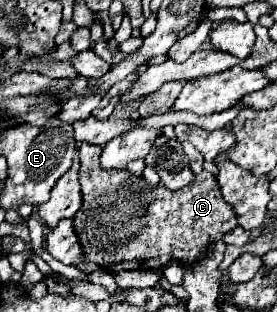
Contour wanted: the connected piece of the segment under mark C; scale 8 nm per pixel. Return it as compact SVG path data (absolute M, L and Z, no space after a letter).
M79 146L83 206L75 214L73 224L83 244L85 258L103 266L107 272L155 270L165 266L171 258L191 266L203 256L211 242L221 240L225 232L237 226L237 214L225 204L213 174L203 170L193 178L193 184L181 190L167 190L163 186L149 186L129 170L101 170L99 154L101 146Z

